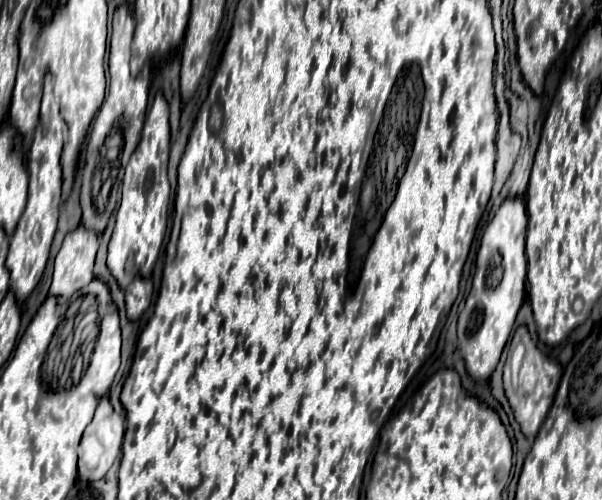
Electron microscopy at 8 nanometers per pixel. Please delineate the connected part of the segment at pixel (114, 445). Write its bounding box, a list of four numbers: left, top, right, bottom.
[78,397,124,481]

